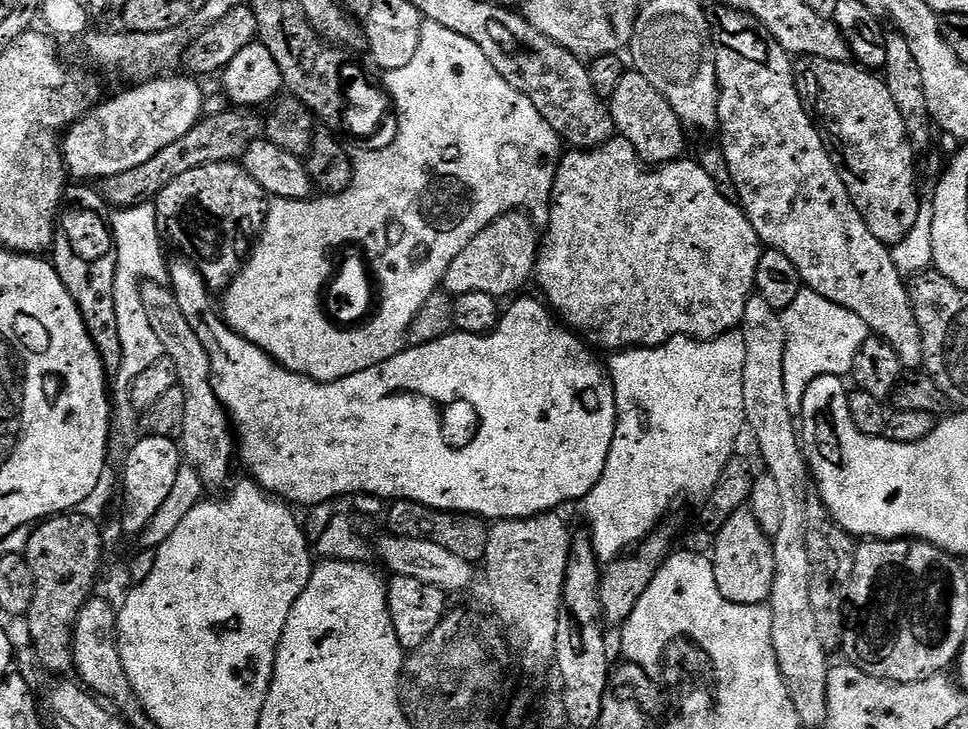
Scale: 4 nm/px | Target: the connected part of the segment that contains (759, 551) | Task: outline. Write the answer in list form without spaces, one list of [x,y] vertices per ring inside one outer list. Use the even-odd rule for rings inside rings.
[[[745,506],[734,510],[734,514],[715,533],[716,545],[710,551],[710,559],[714,566],[714,582],[718,582],[718,590],[722,590],[722,598],[735,604],[767,605],[772,599],[774,586],[774,546],[773,537],[763,532],[758,518],[751,507]]]

